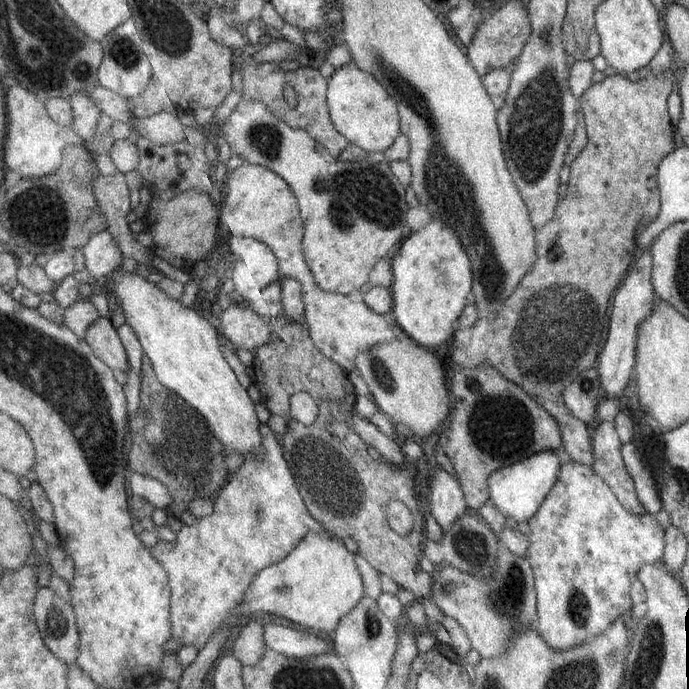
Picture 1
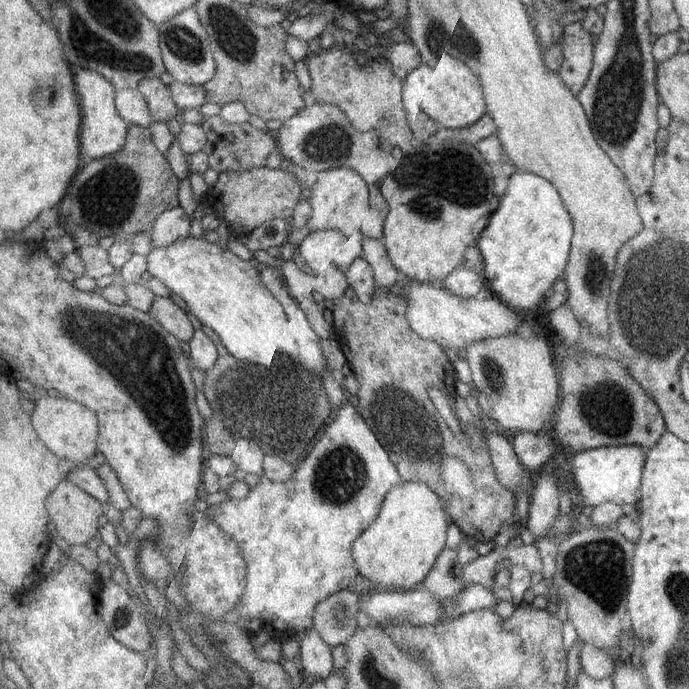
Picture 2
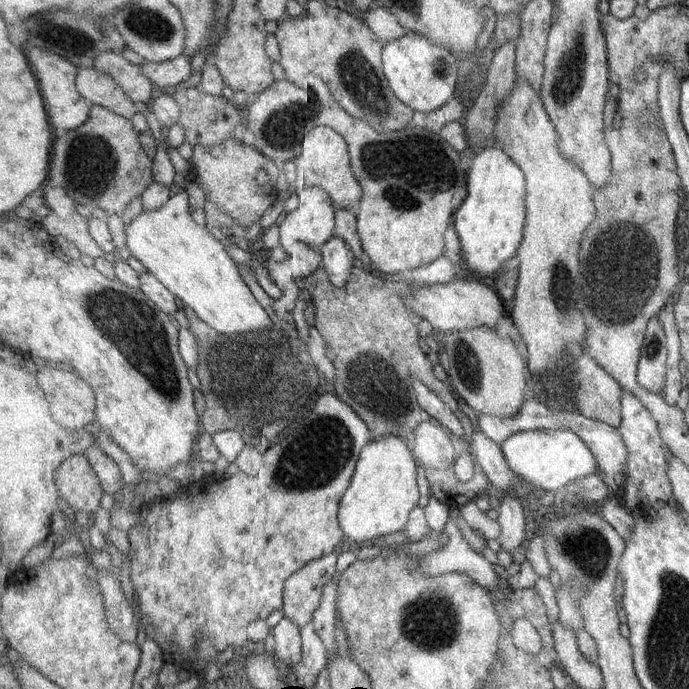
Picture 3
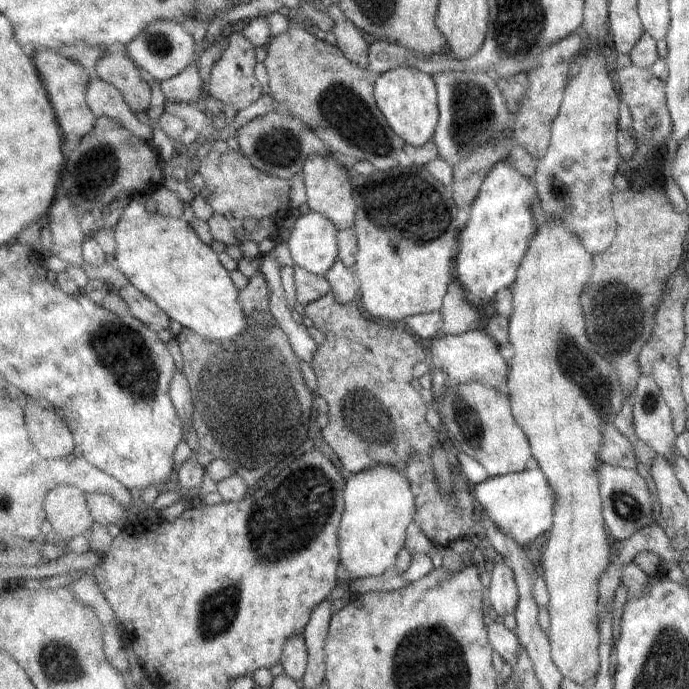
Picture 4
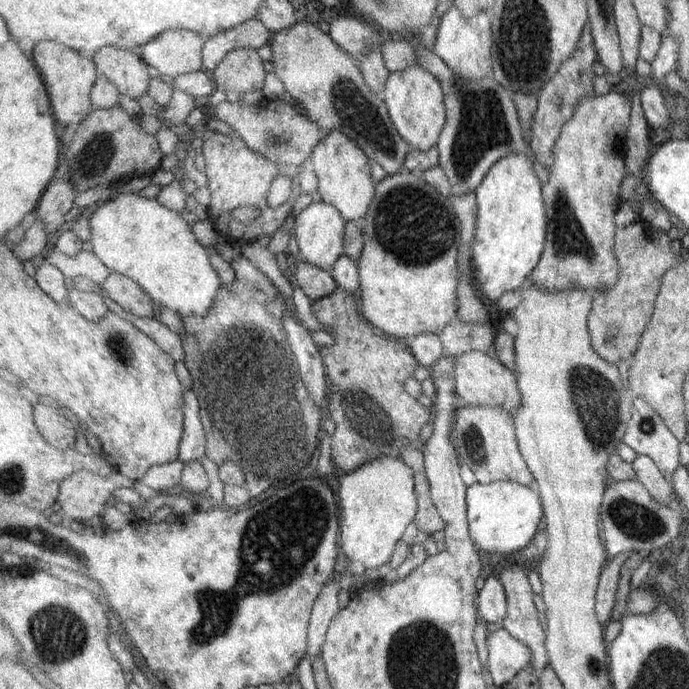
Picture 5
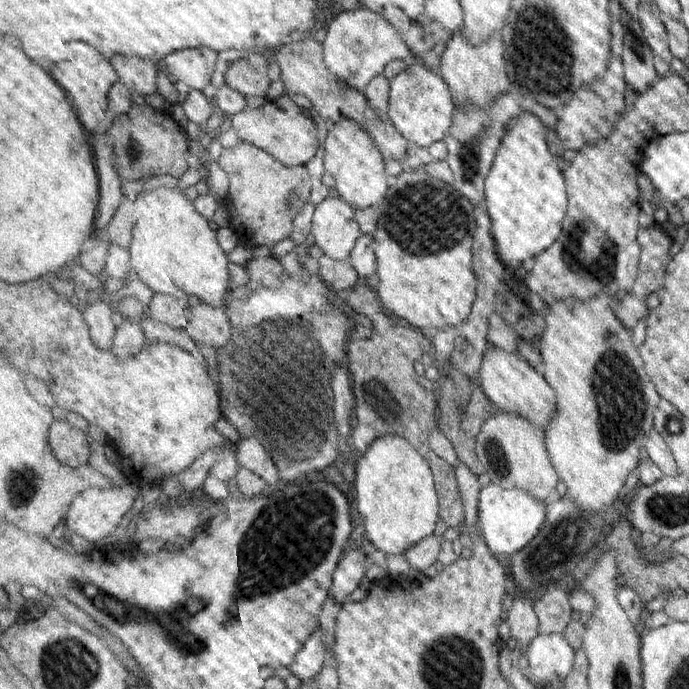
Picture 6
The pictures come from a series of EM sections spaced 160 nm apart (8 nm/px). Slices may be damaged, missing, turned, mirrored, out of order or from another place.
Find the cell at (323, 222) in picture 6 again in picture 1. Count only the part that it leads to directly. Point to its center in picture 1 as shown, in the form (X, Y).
(254, 264)

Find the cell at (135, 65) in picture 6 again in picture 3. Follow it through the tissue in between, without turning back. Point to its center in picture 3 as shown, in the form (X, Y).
(130, 76)

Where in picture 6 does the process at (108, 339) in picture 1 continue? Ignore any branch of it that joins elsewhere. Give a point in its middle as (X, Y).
(168, 309)

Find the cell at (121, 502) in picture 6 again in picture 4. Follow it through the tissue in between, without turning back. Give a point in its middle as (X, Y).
(67, 509)

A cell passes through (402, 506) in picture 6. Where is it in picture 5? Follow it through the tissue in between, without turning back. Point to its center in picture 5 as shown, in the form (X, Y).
(379, 502)

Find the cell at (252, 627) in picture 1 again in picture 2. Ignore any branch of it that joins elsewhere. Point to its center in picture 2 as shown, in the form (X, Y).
(336, 620)

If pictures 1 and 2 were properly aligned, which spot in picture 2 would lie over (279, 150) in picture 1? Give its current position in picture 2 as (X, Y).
(350, 152)

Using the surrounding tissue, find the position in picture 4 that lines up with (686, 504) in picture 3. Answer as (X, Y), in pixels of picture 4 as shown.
(684, 545)

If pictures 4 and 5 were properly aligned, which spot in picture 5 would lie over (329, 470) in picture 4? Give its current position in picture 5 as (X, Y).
(330, 479)

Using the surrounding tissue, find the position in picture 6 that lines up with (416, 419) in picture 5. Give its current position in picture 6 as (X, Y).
(433, 411)

